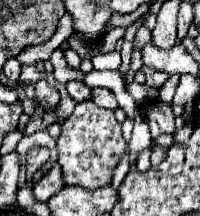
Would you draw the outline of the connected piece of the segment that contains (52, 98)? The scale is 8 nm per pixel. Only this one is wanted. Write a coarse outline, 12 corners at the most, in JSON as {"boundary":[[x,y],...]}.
{"boundary":[[37,82],[39,106],[55,110],[59,104],[57,88],[47,82]]}

